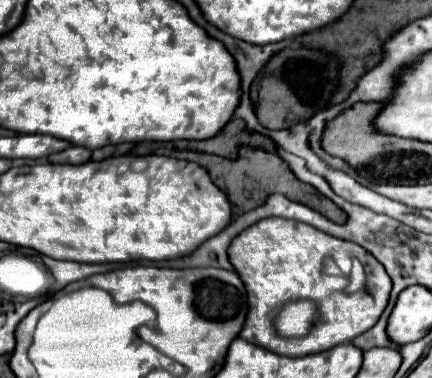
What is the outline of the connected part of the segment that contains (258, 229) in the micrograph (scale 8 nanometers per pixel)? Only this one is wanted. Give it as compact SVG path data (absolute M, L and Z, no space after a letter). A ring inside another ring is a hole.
M275 216L259 220L257 224L245 228L245 232L241 232L237 238L233 238L229 246L229 258L247 288L249 316L245 318L241 338L275 354L291 358L325 352L337 344L351 342L359 334L367 332L383 314L389 302L389 292L393 288L385 266L365 248L357 246L355 242L333 238L309 224ZM351 256L367 268L367 290L345 294L345 284L331 284L331 276L321 274L321 264L325 258L331 258L339 266L351 266ZM297 298L309 298L319 304L321 324L317 324L305 338L281 338L273 328L273 318L285 302Z

